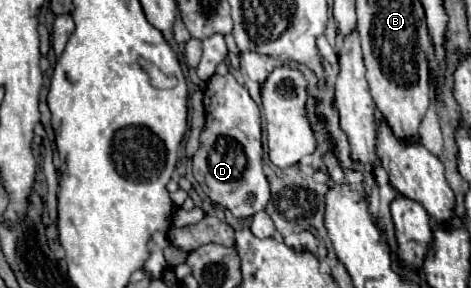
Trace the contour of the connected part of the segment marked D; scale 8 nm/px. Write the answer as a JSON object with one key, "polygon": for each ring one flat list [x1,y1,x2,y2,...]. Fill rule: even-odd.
{"polygon":[[227,73,225,77,213,75,205,87,205,115,207,115,207,125,201,133,201,147,199,151,193,155,193,175,199,181,199,185,203,187,203,191,211,197,211,201,215,201,217,205,229,209,235,217,239,219,247,219,253,217,255,213,263,211,271,199,271,191,269,191,269,181,263,173,263,145,261,145,261,115,259,115,259,107,255,105,255,101,251,99,249,91,239,85,235,81,235,77,231,73]]}

